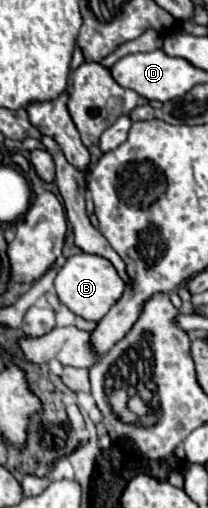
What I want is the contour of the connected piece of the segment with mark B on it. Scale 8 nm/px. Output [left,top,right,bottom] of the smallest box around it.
[55,253,125,321]

